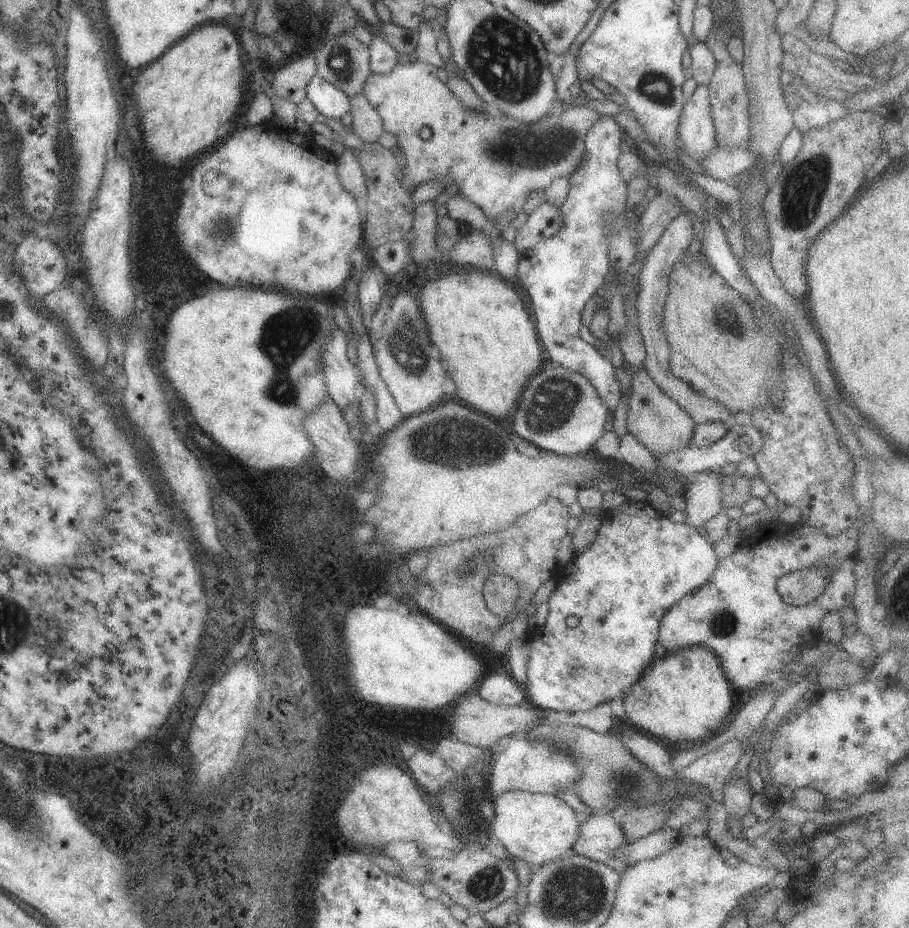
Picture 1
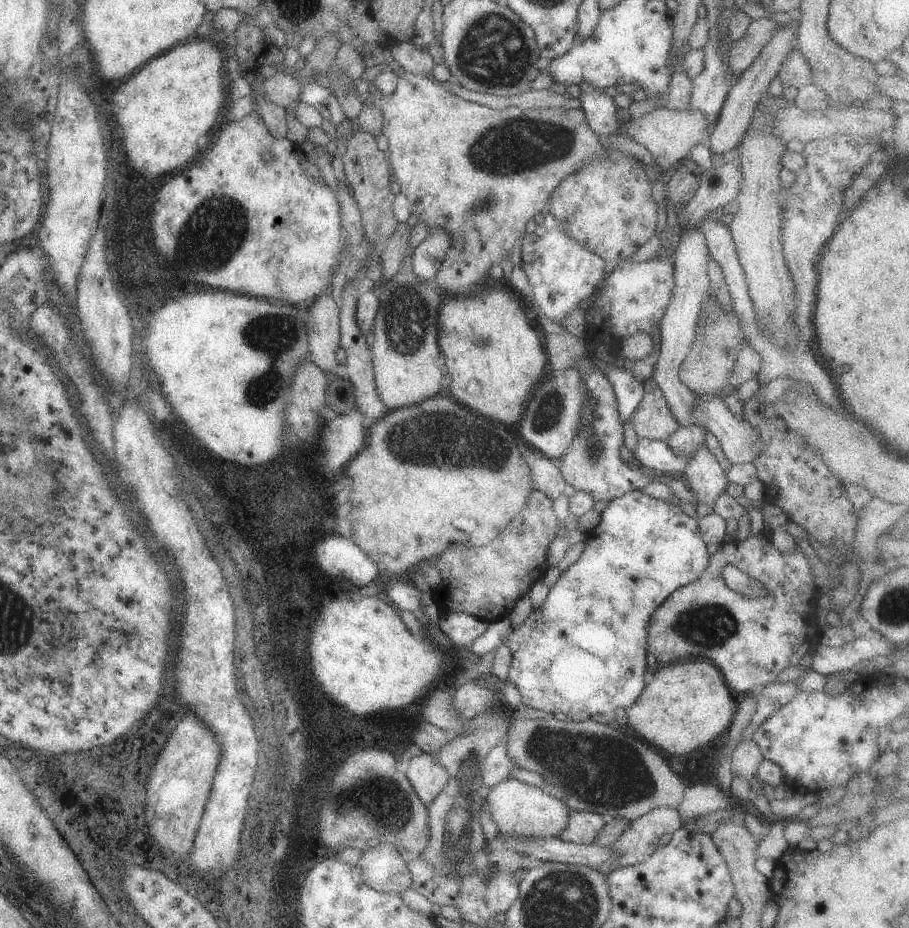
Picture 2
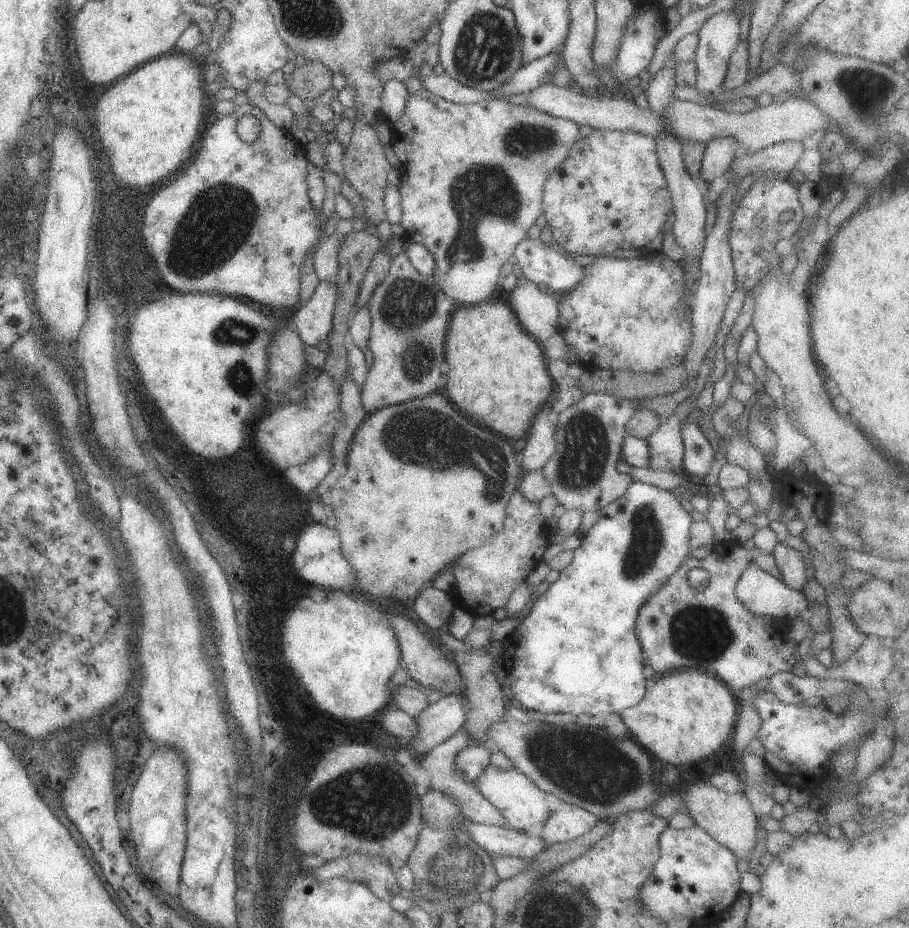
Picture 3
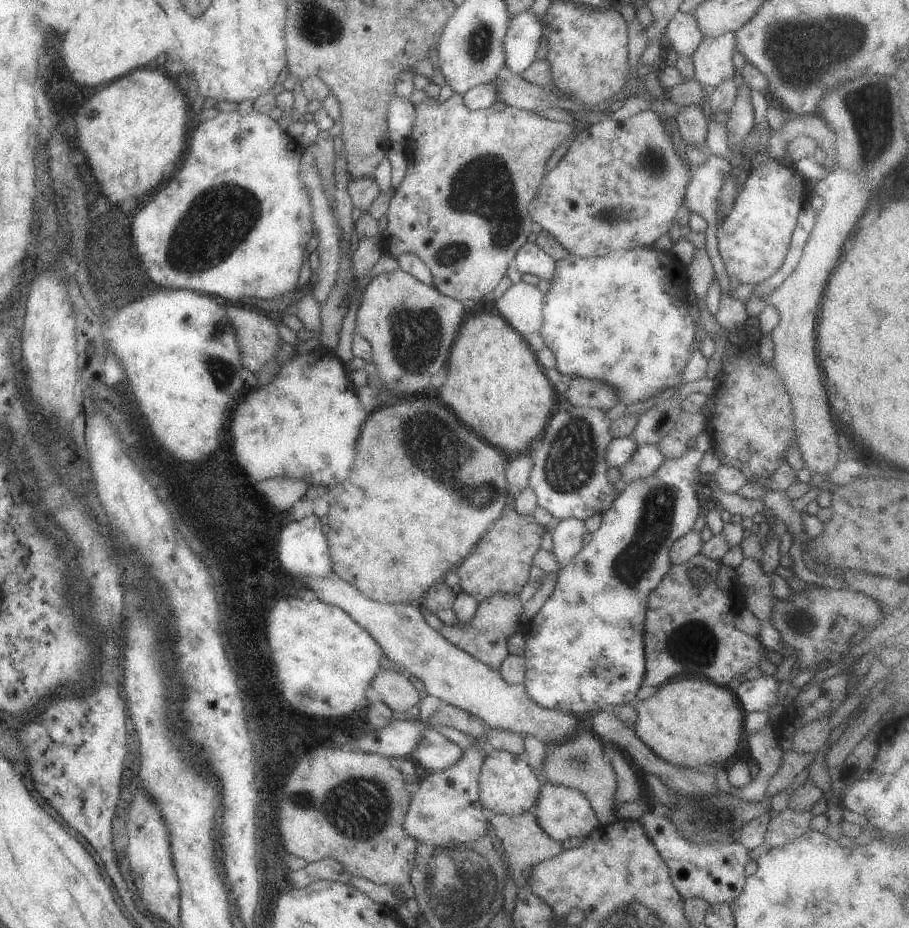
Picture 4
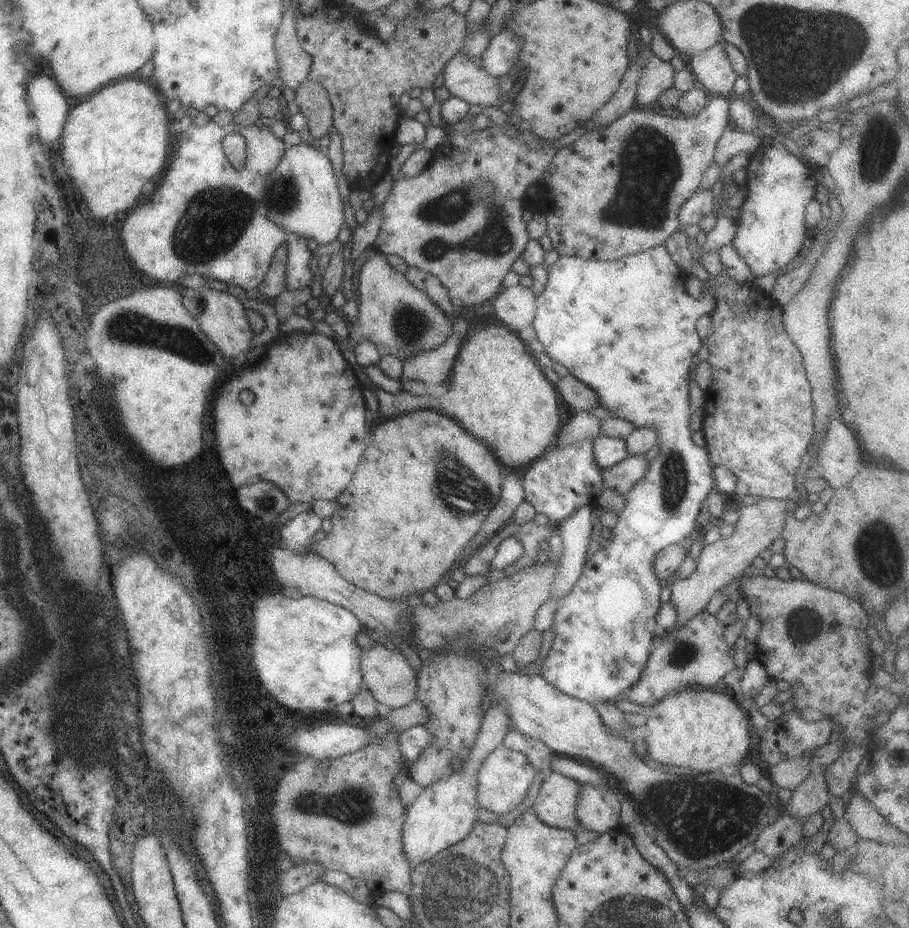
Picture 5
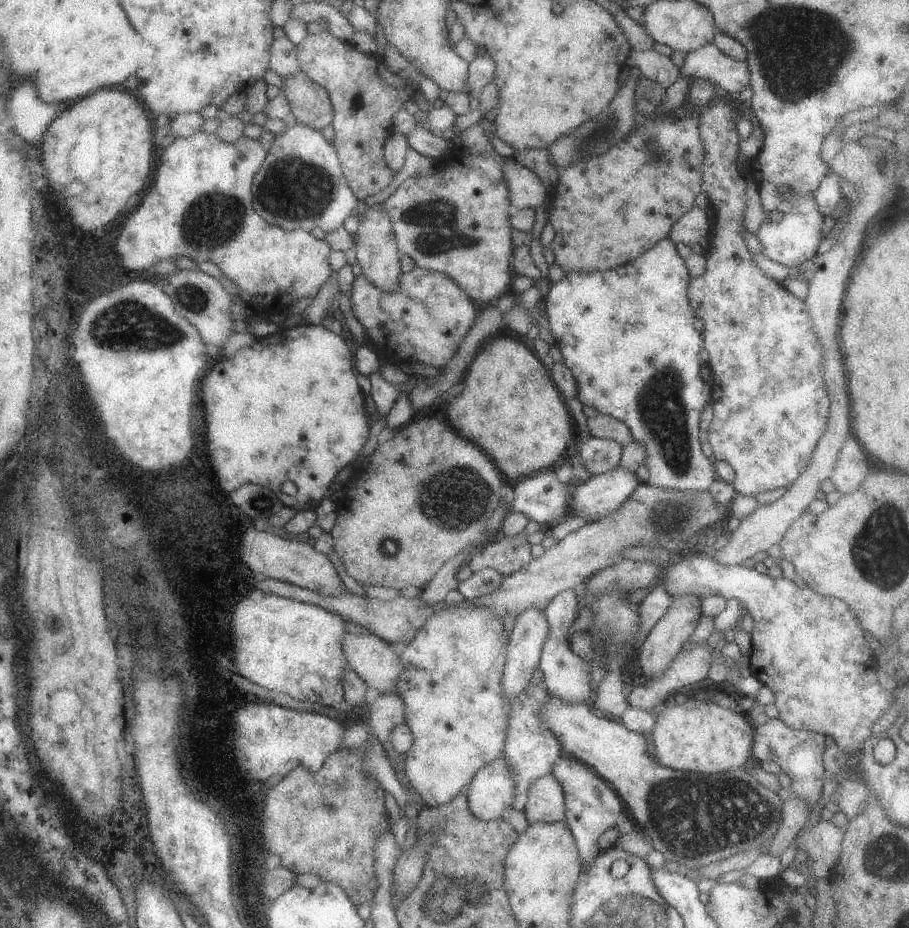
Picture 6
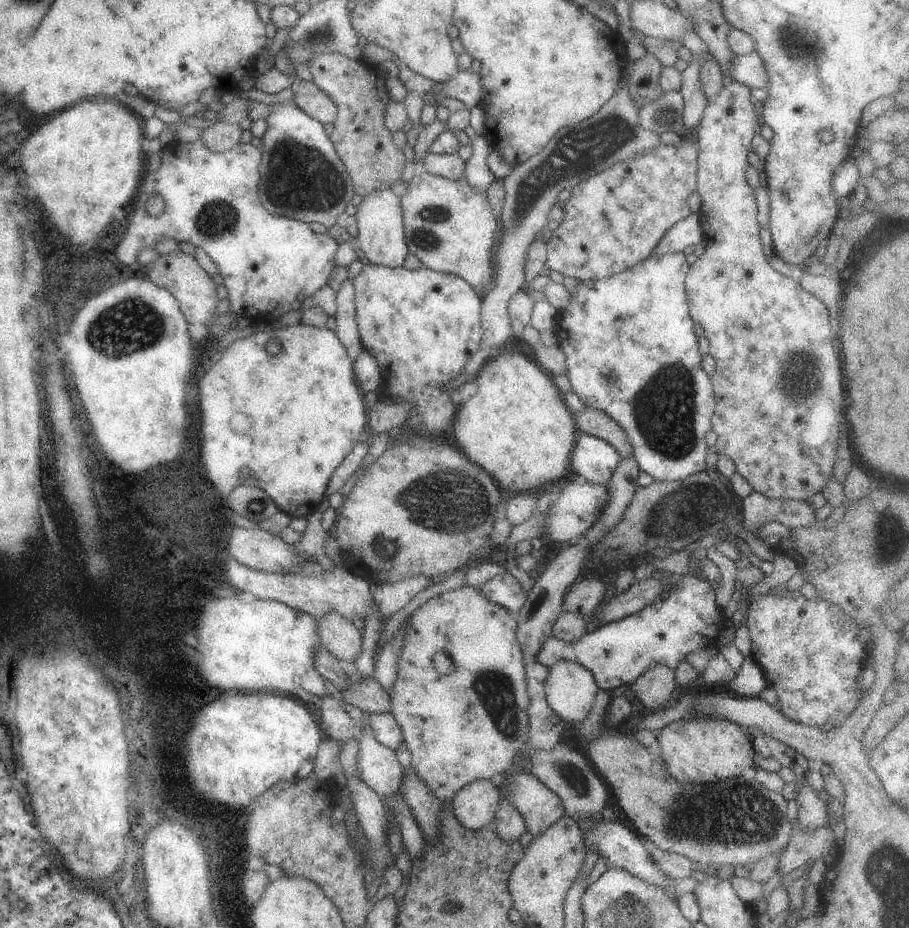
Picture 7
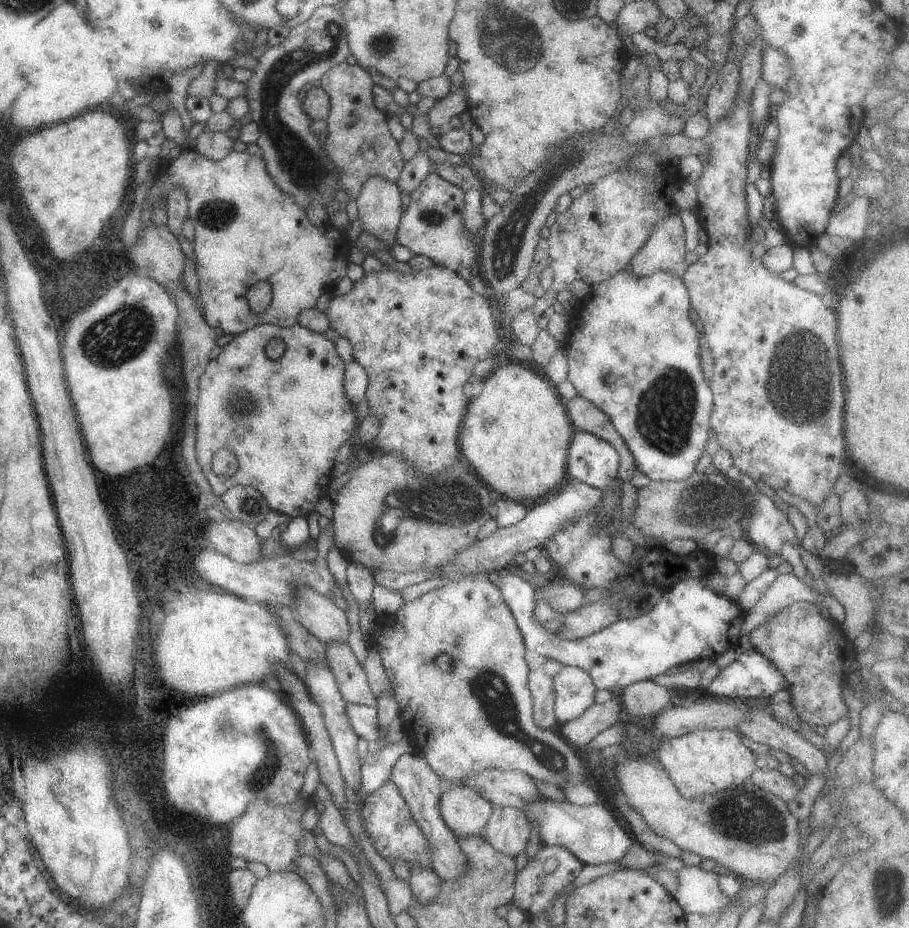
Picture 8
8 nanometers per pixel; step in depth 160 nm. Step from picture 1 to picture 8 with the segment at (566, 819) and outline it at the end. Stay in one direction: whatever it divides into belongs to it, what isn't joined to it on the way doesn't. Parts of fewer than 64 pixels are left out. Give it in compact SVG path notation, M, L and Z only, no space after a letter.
M462 785L446 786L437 802L441 820L458 836L482 835L493 807L475 788Z

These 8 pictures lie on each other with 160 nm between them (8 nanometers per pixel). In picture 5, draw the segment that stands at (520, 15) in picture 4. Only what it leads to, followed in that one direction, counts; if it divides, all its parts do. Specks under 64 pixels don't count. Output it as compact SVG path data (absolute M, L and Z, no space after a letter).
M505 28L489 40L489 46L481 54L477 66L495 78L505 75L514 68L517 56L521 54L521 46L523 42L519 40L519 36Z

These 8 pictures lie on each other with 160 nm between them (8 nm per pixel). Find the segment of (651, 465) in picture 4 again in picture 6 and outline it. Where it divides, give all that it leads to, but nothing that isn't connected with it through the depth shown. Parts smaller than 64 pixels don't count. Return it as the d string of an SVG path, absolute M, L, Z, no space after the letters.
M613 468L608 472L591 475L571 494L570 516L599 520L612 514L638 486L633 472Z

